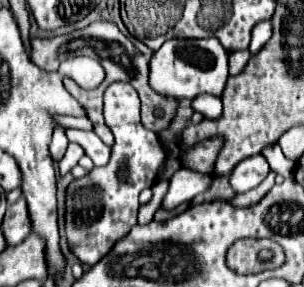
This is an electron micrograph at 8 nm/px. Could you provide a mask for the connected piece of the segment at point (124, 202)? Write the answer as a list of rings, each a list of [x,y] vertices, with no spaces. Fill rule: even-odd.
[[[113,82],[105,90],[105,122],[115,136],[113,154],[107,166],[93,168],[85,178],[73,180],[67,188],[67,238],[75,252],[75,256],[83,264],[97,264],[121,238],[125,238],[133,226],[137,226],[137,210],[139,210],[139,194],[145,188],[151,188],[159,178],[159,166],[165,162],[167,152],[159,140],[159,136],[147,128],[143,128],[139,120],[139,96],[135,88],[127,82]],[[125,168],[125,176],[119,178],[119,170]]]

